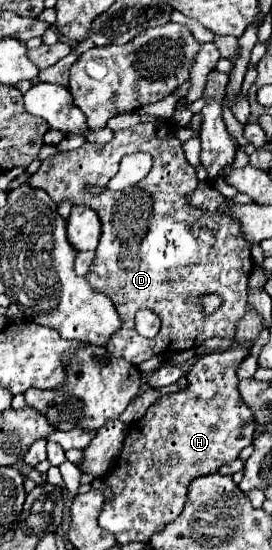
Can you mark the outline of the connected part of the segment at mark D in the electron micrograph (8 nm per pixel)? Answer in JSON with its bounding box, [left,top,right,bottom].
[29,123,253,367]

